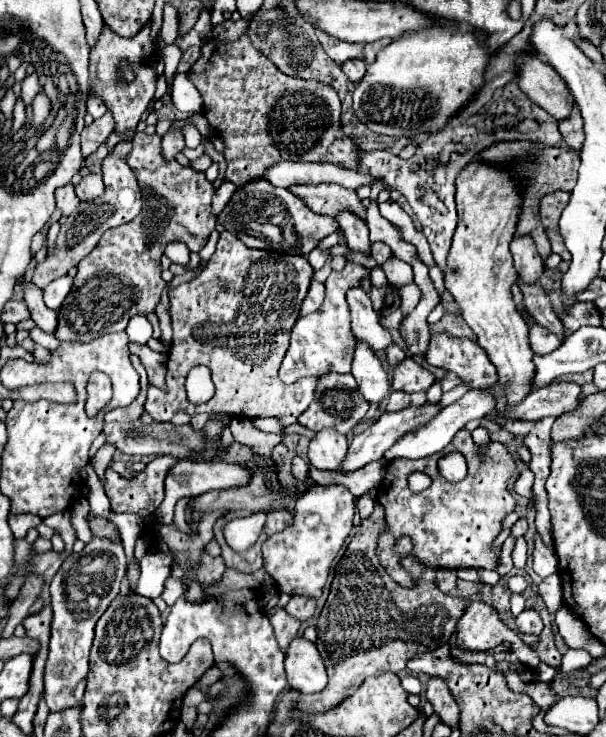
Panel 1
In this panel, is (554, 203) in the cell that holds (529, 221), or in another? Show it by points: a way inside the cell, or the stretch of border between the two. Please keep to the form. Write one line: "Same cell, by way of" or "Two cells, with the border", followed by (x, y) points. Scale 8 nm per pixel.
Two cells, with the border (551, 245), (547, 234), (544, 232), (543, 227), (541, 227), (539, 219), (540, 200), (555, 191), (569, 193)

